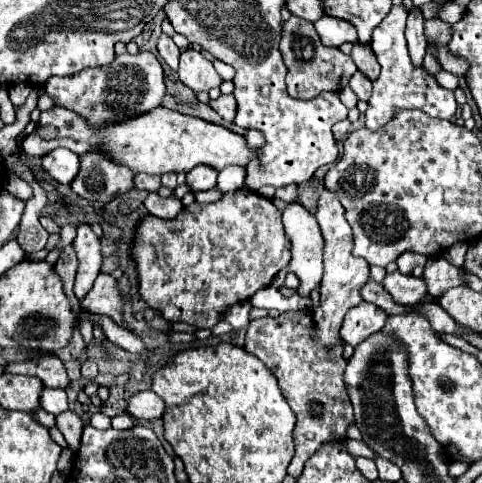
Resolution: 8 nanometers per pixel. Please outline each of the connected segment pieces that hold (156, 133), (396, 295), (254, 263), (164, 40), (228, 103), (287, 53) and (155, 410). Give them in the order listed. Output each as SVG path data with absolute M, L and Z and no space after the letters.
M53 107L49 111L41 111L41 119L37 121L35 131L21 143L21 151L31 157L43 157L57 147L67 147L77 155L101 151L111 157L117 165L127 165L133 173L181 173L191 171L197 165L211 165L215 169L223 169L225 165L247 165L257 157L257 149L249 149L243 135L237 135L225 127L207 123L203 119L195 119L189 115L181 115L167 107L157 107L139 117L105 125L95 129L87 125L85 117L79 117L75 111Z
M399 271L387 273L381 285L399 305L415 305L425 295L425 283L421 277L409 277Z
M247 187L229 191L215 203L191 203L171 219L145 217L135 233L133 259L139 273L139 293L149 307L159 311L167 321L187 321L199 329L215 327L223 313L243 301L249 301L257 291L271 285L273 277L285 269L291 261L291 243L287 241L281 211L271 199L265 199L257 191Z
M161 35L159 43L157 43L157 51L165 59L165 63L175 71L177 63L179 63L179 47L173 43L173 39L167 35Z
M221 95L215 101L209 101L209 105L225 119L225 121L233 121L235 113L237 113L237 105L235 105L235 97L233 95Z
M291 17L287 23L283 23L281 55L287 65L287 91L293 99L313 99L321 91L341 91L357 71L349 55L343 55L339 49L325 47L313 23L299 17Z
M141 391L135 393L129 401L127 401L127 413L135 419L145 419L145 421L153 421L163 417L165 411L165 403L163 399L157 397L157 393L153 391Z

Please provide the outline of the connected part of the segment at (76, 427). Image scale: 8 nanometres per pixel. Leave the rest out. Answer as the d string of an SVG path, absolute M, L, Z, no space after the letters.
M65 411L65 413L57 415L57 429L63 433L63 437L65 437L65 441L69 443L69 449L71 449L73 453L79 451L83 427L85 427L85 423L83 423L81 417L75 415L73 411Z

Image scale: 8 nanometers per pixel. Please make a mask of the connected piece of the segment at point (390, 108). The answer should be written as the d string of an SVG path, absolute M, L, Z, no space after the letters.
M393 5L387 17L373 31L371 47L381 65L381 75L377 77L377 81L373 81L373 93L371 99L367 101L369 107L365 111L365 119L367 119L365 125L371 131L381 129L397 111L403 109L419 109L437 119L451 119L457 109L453 91L439 87L437 81L423 71L423 67L415 67L411 63L411 57L407 53L407 41L405 41L405 19L407 19L405 9Z

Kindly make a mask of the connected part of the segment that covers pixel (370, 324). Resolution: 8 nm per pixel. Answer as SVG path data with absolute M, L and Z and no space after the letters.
M363 301L345 315L341 325L341 339L347 345L357 347L369 335L381 331L385 327L385 321L387 321L387 313L383 309Z

